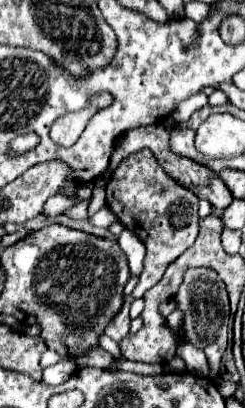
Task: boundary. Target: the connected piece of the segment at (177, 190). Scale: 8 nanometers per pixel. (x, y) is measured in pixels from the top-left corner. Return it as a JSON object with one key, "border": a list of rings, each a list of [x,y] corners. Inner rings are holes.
{"border":[[[142,149],[138,153],[132,153],[126,161],[122,161],[114,177],[110,179],[108,207],[120,219],[120,223],[128,227],[132,233],[136,233],[146,245],[146,261],[144,261],[144,271],[138,279],[138,285],[134,287],[132,295],[124,299],[118,315],[104,329],[108,337],[112,337],[114,341],[120,341],[130,331],[130,319],[136,319],[144,309],[144,299],[140,297],[150,287],[154,287],[162,279],[168,265],[174,263],[196,241],[198,197],[194,197],[194,193],[186,191],[182,185],[170,179],[170,175],[166,175],[164,169],[158,165],[158,161],[154,161],[154,155],[150,153],[150,149]],[[128,311],[130,311],[130,319],[128,319]]]}

